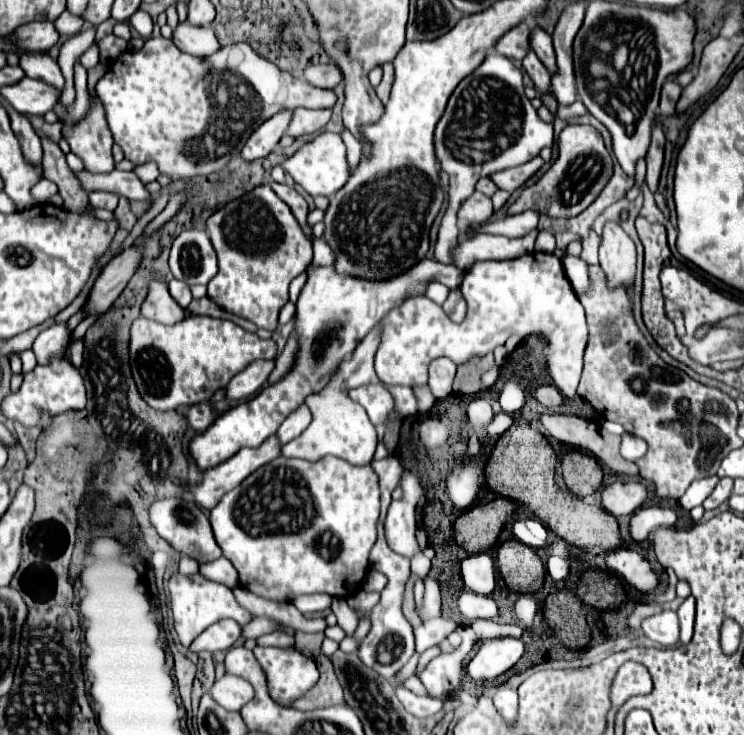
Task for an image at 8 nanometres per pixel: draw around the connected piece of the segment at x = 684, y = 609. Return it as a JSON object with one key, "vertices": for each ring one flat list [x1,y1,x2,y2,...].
{"vertices":[[687,597,681,607,677,609,679,623,681,623,681,643,687,645,693,637,693,621,695,621,695,599]]}

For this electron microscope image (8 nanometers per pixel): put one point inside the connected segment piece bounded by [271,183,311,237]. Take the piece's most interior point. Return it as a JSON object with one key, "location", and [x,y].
{"location":[296,203]}

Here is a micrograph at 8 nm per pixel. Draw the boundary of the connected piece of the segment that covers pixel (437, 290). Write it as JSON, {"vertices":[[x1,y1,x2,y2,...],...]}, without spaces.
{"vertices":[[431,281,431,283,427,285,427,289,425,289,425,297,429,297,431,301,435,301,435,303,439,303,439,305,447,299,447,293,449,293,449,289,447,289,445,285,441,285,439,281]]}

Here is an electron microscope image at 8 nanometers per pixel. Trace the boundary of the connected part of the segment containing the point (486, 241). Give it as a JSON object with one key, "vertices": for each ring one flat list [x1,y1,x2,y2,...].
{"vertices":[[537,231,527,237,509,239,503,235,475,235,473,239,463,239,453,253,453,265,459,269,471,269,477,261,485,259,515,259,523,253,533,253]]}

